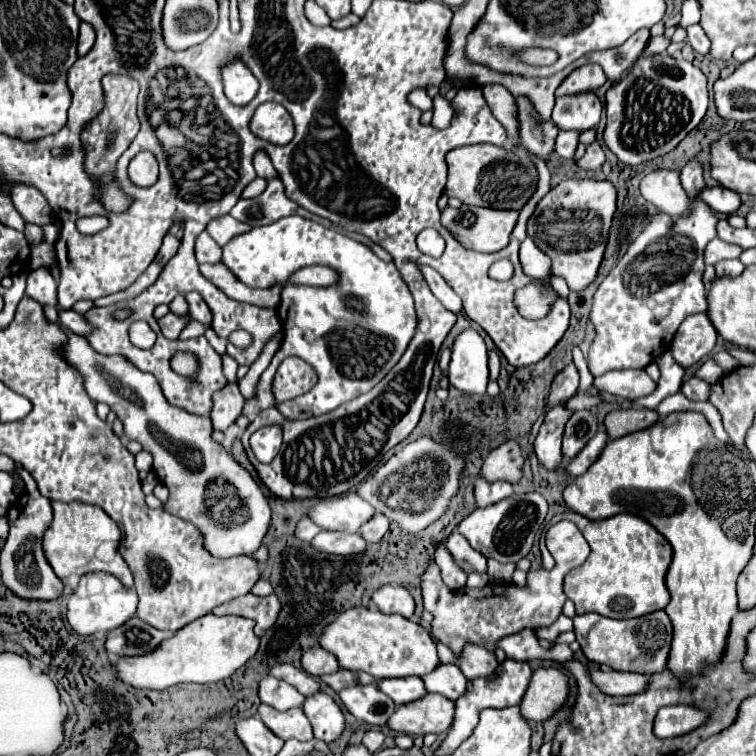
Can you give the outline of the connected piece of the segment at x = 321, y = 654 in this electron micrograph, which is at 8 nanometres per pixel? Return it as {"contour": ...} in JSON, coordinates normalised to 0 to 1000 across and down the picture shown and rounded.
{"contour":[[[415,853],[413,858],[407,858],[402,866],[399,866],[399,882],[405,890],[410,893],[431,893],[431,890],[442,890],[447,888],[447,874],[439,864],[434,864],[431,858],[426,858],[423,853]]]}

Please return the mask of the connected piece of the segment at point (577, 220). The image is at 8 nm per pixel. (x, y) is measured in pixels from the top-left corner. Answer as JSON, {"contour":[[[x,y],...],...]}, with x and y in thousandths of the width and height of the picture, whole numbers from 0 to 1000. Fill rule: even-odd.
{"contour":[[[749,237],[720,258],[701,287],[698,313],[730,343],[730,361],[743,364],[757,385],[778,380],[791,364],[812,279],[815,250],[807,239]]]}

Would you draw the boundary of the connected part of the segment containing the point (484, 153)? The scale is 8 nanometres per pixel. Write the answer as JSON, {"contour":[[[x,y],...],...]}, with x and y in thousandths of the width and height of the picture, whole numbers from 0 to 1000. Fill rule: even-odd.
{"contour":[[[656,192],[606,194],[590,205],[590,218],[593,218],[593,242],[587,255],[593,261],[608,263],[614,271],[688,279],[706,255],[712,239],[709,221],[696,205]]]}

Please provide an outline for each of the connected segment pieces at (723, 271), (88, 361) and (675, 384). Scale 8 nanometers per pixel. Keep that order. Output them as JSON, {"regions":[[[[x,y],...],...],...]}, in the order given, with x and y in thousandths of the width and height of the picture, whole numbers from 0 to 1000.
{"regions":[[[[966,343],[966,345],[952,345],[947,351],[947,364],[950,366],[974,366],[984,358],[984,351],[976,343]]],[[[90,438],[90,454],[85,462],[85,472],[108,493],[111,512],[124,530],[135,530],[146,536],[146,541],[164,560],[164,573],[172,583],[185,583],[185,589],[204,604],[204,626],[206,631],[225,647],[222,665],[217,673],[238,687],[257,692],[270,705],[270,721],[283,737],[310,737],[310,734],[333,734],[344,721],[357,694],[357,668],[341,636],[325,623],[307,599],[280,581],[280,560],[275,552],[262,552],[246,546],[225,536],[209,509],[209,504],[185,488],[177,488],[172,478],[159,470],[132,470],[119,454]]],[[[881,462],[881,467],[876,467],[876,472],[870,472],[870,485],[873,485],[873,501],[870,501],[870,512],[862,522],[854,522],[849,528],[841,528],[839,536],[844,538],[860,538],[860,541],[868,541],[870,533],[884,525],[884,522],[892,522],[899,509],[902,509],[902,499],[905,499],[905,485],[899,485],[892,472],[889,472],[889,464]]]]}

